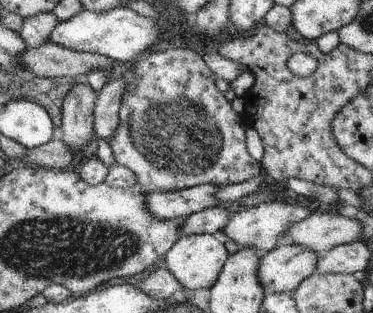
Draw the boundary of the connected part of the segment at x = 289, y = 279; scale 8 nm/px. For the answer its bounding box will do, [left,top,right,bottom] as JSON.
[259,242,316,293]

